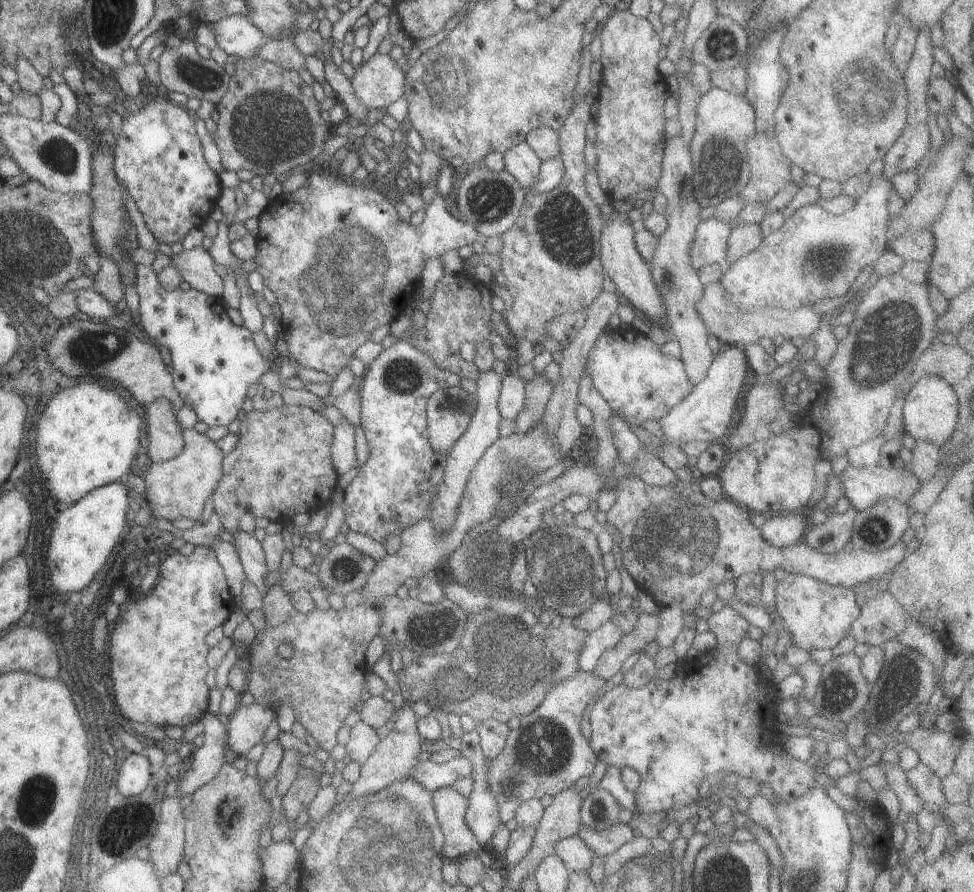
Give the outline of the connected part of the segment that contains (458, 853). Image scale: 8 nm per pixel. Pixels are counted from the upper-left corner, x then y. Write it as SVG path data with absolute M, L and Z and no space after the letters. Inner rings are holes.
M450 785L433 790L431 801L444 837L440 848L443 859L460 860L476 854L481 846L464 822L468 800Z

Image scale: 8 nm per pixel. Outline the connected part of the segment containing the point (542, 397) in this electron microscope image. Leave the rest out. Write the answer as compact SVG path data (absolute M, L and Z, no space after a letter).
M542 373L536 374L533 380L524 384L524 400L521 411L515 418L515 430L513 434L525 434L529 428L533 428L543 415L546 403L552 392L552 385Z

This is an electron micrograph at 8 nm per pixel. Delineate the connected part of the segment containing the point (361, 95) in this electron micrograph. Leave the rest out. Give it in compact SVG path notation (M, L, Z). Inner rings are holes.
M375 53L355 69L349 83L365 111L381 109L403 95L404 73L388 54Z

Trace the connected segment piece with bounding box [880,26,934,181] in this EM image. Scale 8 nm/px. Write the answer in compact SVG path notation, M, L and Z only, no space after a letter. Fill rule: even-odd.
M927 26L919 28L917 38L914 41L913 55L909 60L907 69L902 74L907 99L906 122L900 136L881 159L883 167L880 178L885 178L885 180L891 181L895 174L916 168L919 162L928 158L932 151L929 141L931 138L926 122L927 117L930 115L926 106L926 90L929 78L933 76L930 72L931 65L934 62L932 47L929 28Z

